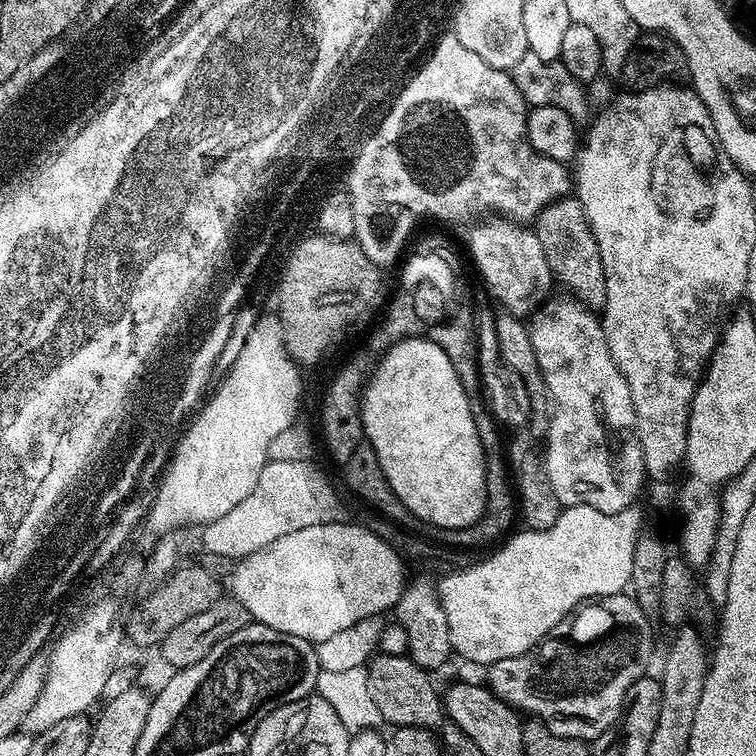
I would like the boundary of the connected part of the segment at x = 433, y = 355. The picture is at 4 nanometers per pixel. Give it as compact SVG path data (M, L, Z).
M415 338L401 340L394 345L382 361L375 366L375 371L368 380L363 391L363 418L364 434L367 443L378 454L378 462L394 490L394 494L400 499L404 506L405 513L417 516L420 520L425 520L428 524L433 524L436 528L469 528L471 529L479 522L484 514L484 507L488 501L488 470L484 461L484 446L479 438L478 422L472 417L472 404L468 401L468 392L465 381L460 380L459 374L454 370L446 350L438 346L433 340L427 338Z

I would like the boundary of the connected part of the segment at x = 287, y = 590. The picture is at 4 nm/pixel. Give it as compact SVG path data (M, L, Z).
M344 523L293 527L273 544L244 557L230 575L231 595L244 603L253 621L313 642L330 638L330 634L362 622L362 618L387 613L387 608L395 609L406 587L405 561L371 527Z

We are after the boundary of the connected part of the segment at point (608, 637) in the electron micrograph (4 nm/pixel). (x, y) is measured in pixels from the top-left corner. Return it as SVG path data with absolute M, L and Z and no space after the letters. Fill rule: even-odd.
M617 594L585 603L571 617L570 624L580 628L584 636L590 635L592 628L600 632L600 636L592 636L589 640L545 638L528 652L487 665L486 684L499 700L506 701L521 713L532 712L528 714L547 722L546 726L556 736L592 742L597 736L609 731L620 719L626 707L624 699L630 686L649 671L648 659L652 656L652 628L648 625L651 624L650 617L638 606L633 596Z

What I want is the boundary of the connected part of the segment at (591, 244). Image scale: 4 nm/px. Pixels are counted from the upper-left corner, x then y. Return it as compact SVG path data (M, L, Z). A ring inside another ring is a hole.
M565 198L554 201L541 210L534 224L535 234L541 239L546 262L552 271L553 281L559 287L561 284L572 295L569 297L575 298L585 308L603 309L606 302L606 278L602 270L602 258L598 250L598 242L588 226L584 207L580 205L579 200Z

